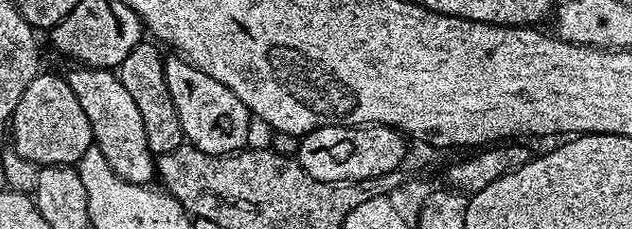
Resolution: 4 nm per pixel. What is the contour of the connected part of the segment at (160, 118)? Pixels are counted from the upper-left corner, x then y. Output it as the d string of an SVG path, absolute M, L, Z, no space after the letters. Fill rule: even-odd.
M141 40L117 67L121 84L125 84L129 96L133 96L137 109L141 111L141 121L145 123L145 140L149 140L149 148L155 156L173 152L185 142L181 120L177 120L177 108L173 108L173 96L169 96L169 88L165 84L165 54L162 52L154 41Z

